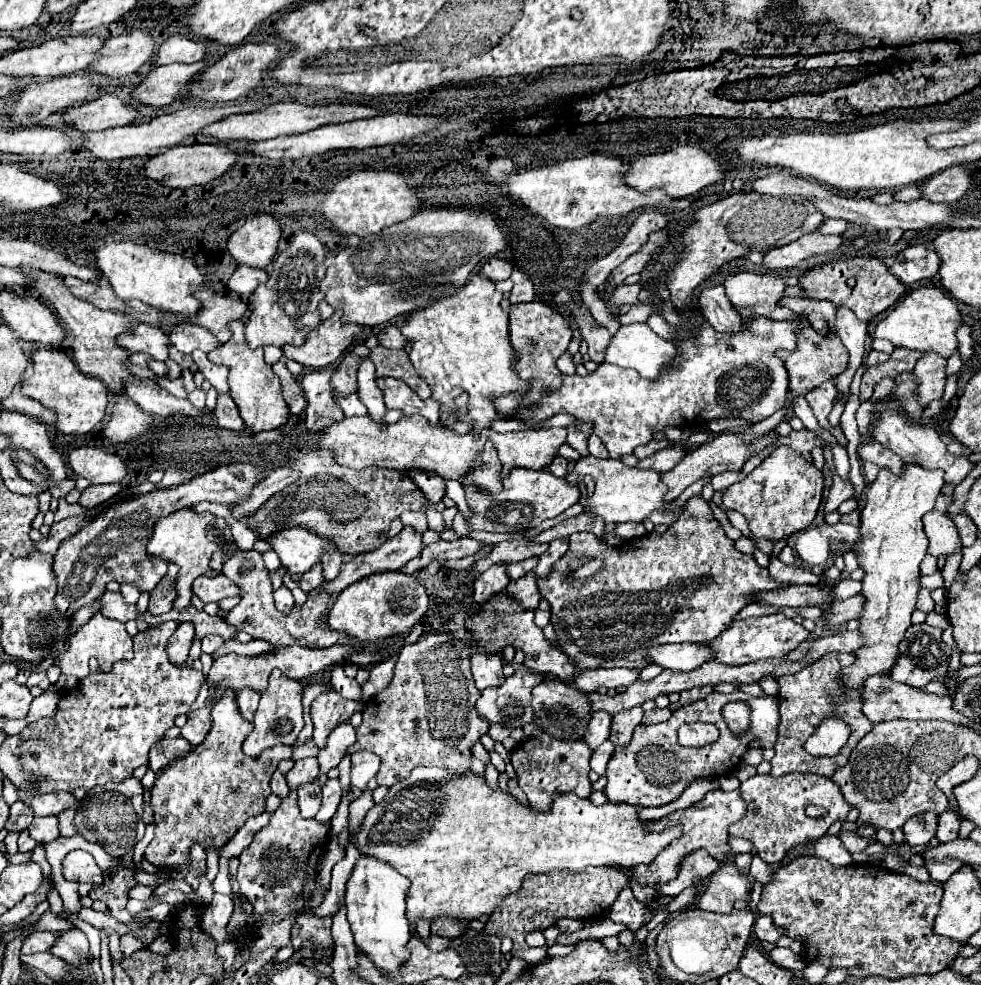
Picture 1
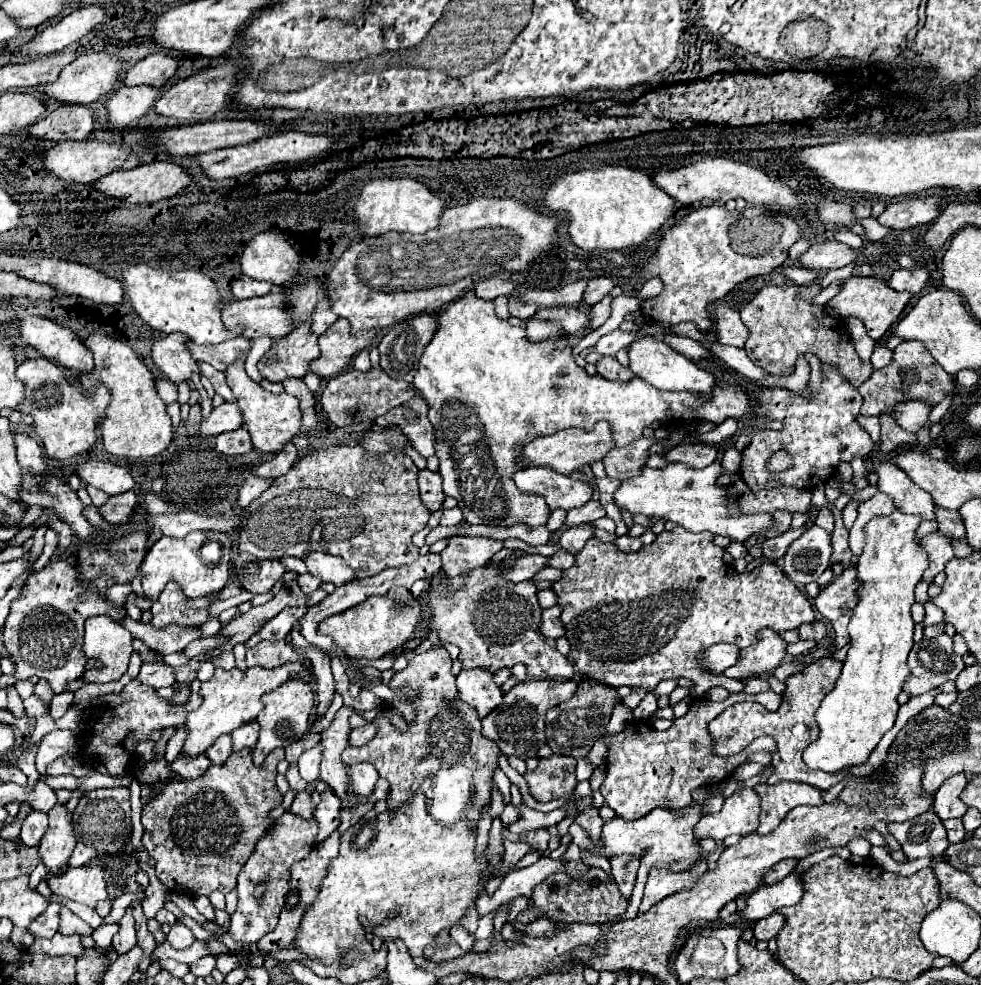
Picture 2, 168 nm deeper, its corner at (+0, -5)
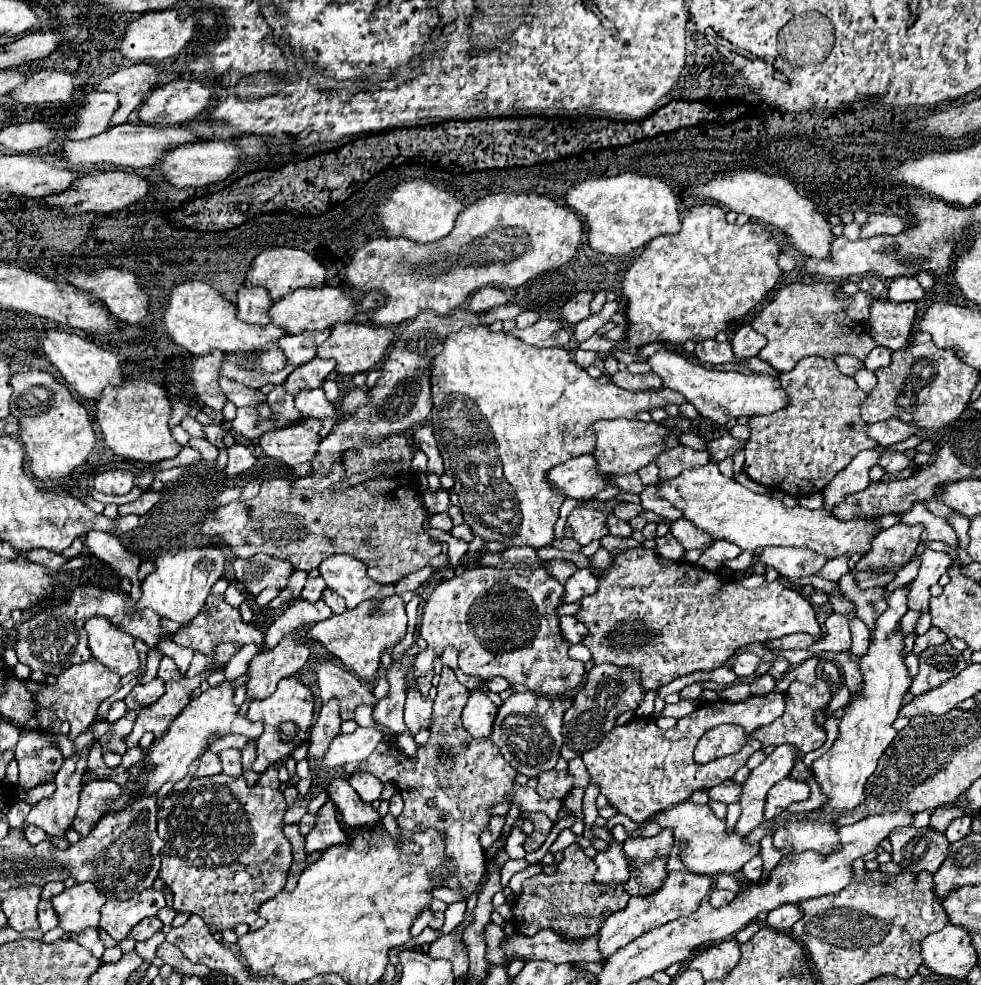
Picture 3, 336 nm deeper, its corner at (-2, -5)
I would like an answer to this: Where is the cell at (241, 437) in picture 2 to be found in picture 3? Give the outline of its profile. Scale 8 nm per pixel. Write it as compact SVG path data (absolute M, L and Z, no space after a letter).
M235 442L233 446L227 448L227 454L229 454L227 468L225 468L227 476L237 476L237 474L249 470L249 468L255 464L255 456L253 456L251 448L245 446L245 444Z

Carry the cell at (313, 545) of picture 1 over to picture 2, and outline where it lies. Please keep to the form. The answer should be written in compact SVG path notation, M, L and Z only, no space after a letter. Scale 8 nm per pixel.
M311 552L305 558L305 564L313 576L319 576L323 582L343 586L355 578L355 572L341 556L331 556L323 552Z

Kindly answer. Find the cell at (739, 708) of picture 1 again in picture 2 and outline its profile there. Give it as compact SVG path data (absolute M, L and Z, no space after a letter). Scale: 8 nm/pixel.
M821 658L821 660L815 660L813 664L809 664L803 672L789 676L785 680L787 688L783 692L783 704L773 714L765 712L765 708L761 708L755 702L741 702L741 704L729 706L715 720L711 720L709 726L707 726L707 730L713 738L713 754L733 756L735 752L741 752L749 742L759 738L761 734L767 734L767 736L775 738L775 742L779 746L779 754L781 754L781 762L779 762L779 766L773 768L773 774L767 780L767 784L775 784L775 782L781 782L781 780L791 780L791 782L811 784L819 790L831 788L845 774L829 776L827 772L813 772L805 766L801 754L819 736L819 726L815 722L815 712L817 712L821 700L825 698L825 694L829 694L833 690L835 682L839 678L839 672L841 672L841 662L837 662L833 658Z

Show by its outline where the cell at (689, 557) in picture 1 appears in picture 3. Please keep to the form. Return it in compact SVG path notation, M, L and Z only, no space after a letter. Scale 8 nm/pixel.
M641 546L629 548L611 558L613 564L601 570L601 576L597 578L597 592L579 600L581 608L577 610L575 618L587 626L583 646L589 648L591 662L609 662L621 668L635 668L645 690L657 690L679 676L699 670L715 670L723 666L739 648L745 648L751 642L767 642L793 632L807 632L815 638L821 638L821 628L817 624L813 606L795 588L785 586L781 580L763 582L761 588L749 590L737 580L723 580L721 574L683 560L667 566L659 560L655 550L645 550Z

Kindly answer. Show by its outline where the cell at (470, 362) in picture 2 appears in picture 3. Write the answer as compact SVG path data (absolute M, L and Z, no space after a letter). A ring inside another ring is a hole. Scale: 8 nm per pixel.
M481 324L479 328L461 328L457 334L447 336L447 340L443 344L443 352L439 352L439 356L435 356L433 366L431 366L431 396L433 396L433 412L431 412L429 420L431 420L433 432L435 432L435 440L439 444L439 452L441 452L443 462L445 462L445 472L455 482L453 492L459 496L459 508L463 512L465 524L475 534L479 534L485 540L499 540L499 542L517 544L517 546L525 546L527 544L527 546L533 546L533 548L541 548L541 546L549 546L551 544L553 526L555 526L555 522L559 518L559 506L565 500L565 496L555 494L549 488L549 484L545 482L545 474L547 474L549 468L557 466L557 464L563 464L569 458L575 458L575 456L581 456L581 454L589 454L593 451L595 437L591 424L595 420L601 420L601 418L635 418L639 412L651 412L653 408L665 408L669 404L681 406L683 402L687 402L679 392L671 392L667 388L661 388L659 392L631 392L631 390L623 390L623 388L615 386L611 382L611 378L607 378L607 376L591 378L585 368L581 368L581 366L577 366L573 362L573 358L569 356L569 352L565 348L557 348L557 346L555 348L535 348L535 346L523 344L523 340L519 340L519 338L507 334L507 332L493 332L485 324ZM495 456L501 460L501 472L503 472L503 480L505 482L501 482L499 476L495 478L495 472L499 472L499 470L495 470L497 468L495 466Z

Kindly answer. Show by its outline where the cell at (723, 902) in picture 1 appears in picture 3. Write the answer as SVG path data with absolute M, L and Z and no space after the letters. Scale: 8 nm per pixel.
M713 890L711 892L711 906L713 908L721 908L721 906L727 906L731 900L735 898L733 892L725 892L725 890Z

